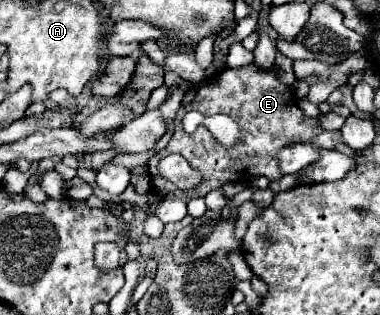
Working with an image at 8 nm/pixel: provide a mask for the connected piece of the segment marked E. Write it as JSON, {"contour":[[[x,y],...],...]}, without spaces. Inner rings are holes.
{"contour":[[[247,64],[241,68],[225,68],[219,74],[215,74],[215,80],[207,82],[197,90],[197,96],[193,98],[193,102],[189,102],[179,110],[175,120],[175,134],[165,148],[165,154],[181,154],[191,164],[193,170],[201,172],[203,182],[195,190],[173,190],[173,182],[165,180],[157,172],[161,154],[153,156],[147,168],[153,174],[151,176],[153,188],[161,198],[169,198],[175,194],[177,198],[187,202],[189,198],[205,196],[207,192],[219,188],[221,182],[245,182],[257,176],[267,176],[269,182],[281,180],[283,172],[279,170],[279,152],[285,146],[309,142],[321,132],[323,132],[323,126],[319,118],[305,118],[305,114],[301,112],[301,108],[293,98],[293,90],[285,86],[273,70],[263,70],[255,64]],[[189,110],[201,110],[205,116],[221,114],[229,110],[229,116],[233,116],[233,120],[241,128],[239,144],[235,144],[233,148],[223,148],[213,138],[213,134],[209,134],[205,126],[199,126],[193,134],[185,134],[185,130],[181,128],[181,120]]]}

